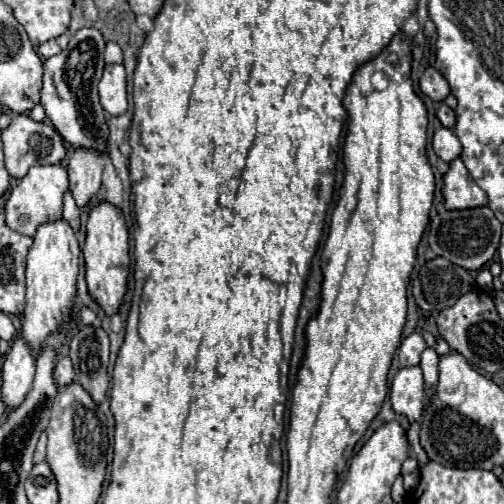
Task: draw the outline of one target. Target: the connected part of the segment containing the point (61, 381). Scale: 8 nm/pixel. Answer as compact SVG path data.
M68 356L58 360L58 364L54 368L54 380L58 386L68 386L74 382L74 370L72 370L72 362Z

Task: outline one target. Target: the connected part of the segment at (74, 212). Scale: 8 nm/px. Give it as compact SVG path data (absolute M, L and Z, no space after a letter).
M70 192L64 196L64 220L70 224L70 228L74 232L80 230L80 208L74 202L74 198L72 198Z

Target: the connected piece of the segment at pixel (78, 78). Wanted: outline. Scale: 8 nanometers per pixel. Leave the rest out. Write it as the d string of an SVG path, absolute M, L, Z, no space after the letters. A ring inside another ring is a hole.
M80 28L70 36L70 44L56 56L44 62L44 86L40 102L54 128L70 146L100 146L108 150L108 126L104 120L104 108L98 100L98 82L104 70L104 46L106 40L96 28Z

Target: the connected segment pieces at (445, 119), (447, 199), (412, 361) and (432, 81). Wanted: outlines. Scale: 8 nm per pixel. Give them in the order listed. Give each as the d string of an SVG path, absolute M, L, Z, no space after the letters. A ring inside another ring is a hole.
M444 102L440 104L440 108L438 108L436 116L438 116L438 120L442 122L442 126L446 126L446 128L452 128L452 126L454 126L454 122L456 122L454 110L452 110L452 108L448 108Z
M456 158L450 162L450 170L444 174L444 206L448 210L478 208L488 204L486 192L472 180L464 162Z
M412 332L410 336L402 338L400 348L398 348L400 366L418 366L420 364L420 354L422 354L424 348L426 348L426 342L418 332Z
M426 68L420 76L420 90L434 102L442 102L450 94L450 86L436 68Z

